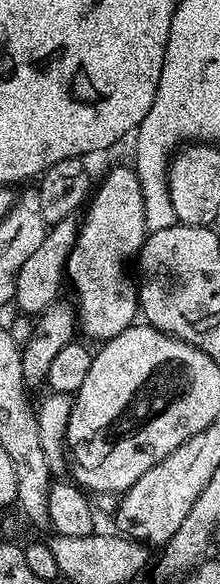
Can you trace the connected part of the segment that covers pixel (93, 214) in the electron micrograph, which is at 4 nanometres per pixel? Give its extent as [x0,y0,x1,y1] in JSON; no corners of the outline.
[65,167,148,342]

